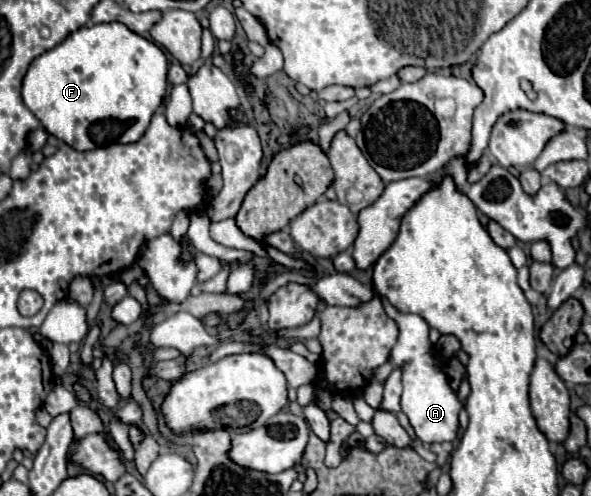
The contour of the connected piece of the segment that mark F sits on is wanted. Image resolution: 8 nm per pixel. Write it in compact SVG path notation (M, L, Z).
M97 23L69 33L57 47L33 59L23 79L23 101L51 135L77 151L87 151L111 143L137 141L155 109L163 103L165 87L167 57L153 41L129 31L123 23Z

